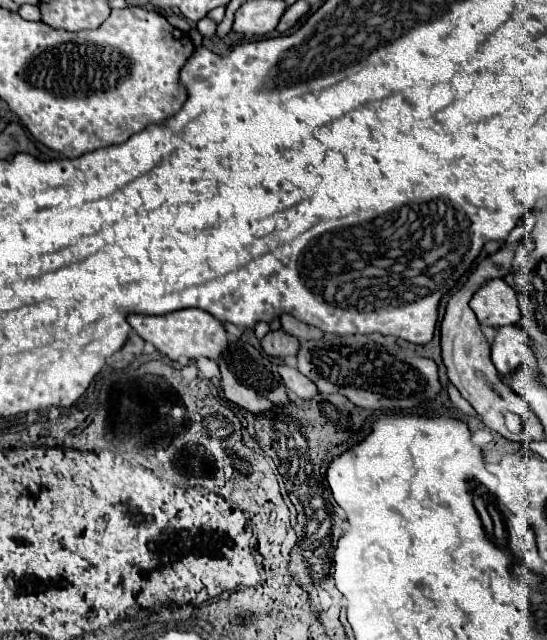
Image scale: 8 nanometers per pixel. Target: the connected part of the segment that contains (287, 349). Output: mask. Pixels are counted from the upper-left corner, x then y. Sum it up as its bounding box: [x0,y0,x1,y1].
[262,328,298,358]

